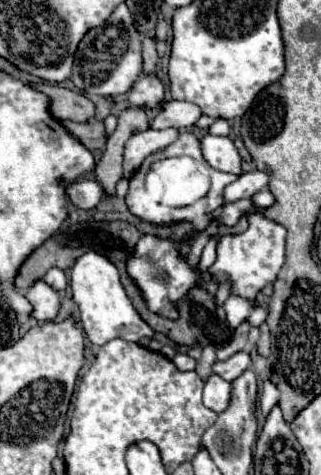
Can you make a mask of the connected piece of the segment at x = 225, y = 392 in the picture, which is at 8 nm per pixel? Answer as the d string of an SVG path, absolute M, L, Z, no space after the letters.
M211 375L203 389L203 405L213 409L215 413L221 413L231 403L231 383L221 379L219 375Z

